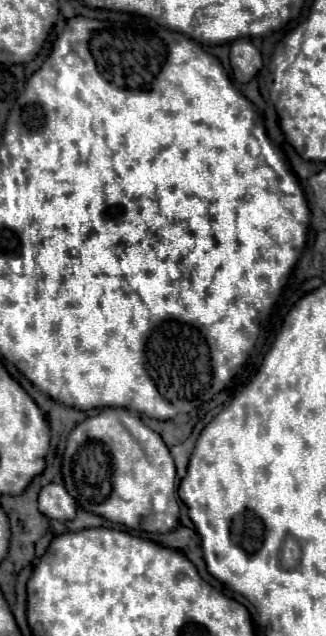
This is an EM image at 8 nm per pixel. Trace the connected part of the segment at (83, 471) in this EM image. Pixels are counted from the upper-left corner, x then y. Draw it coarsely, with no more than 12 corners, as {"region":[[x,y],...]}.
{"region":[[126,408],[70,432],[68,494],[144,532],[178,526],[176,466]]}

